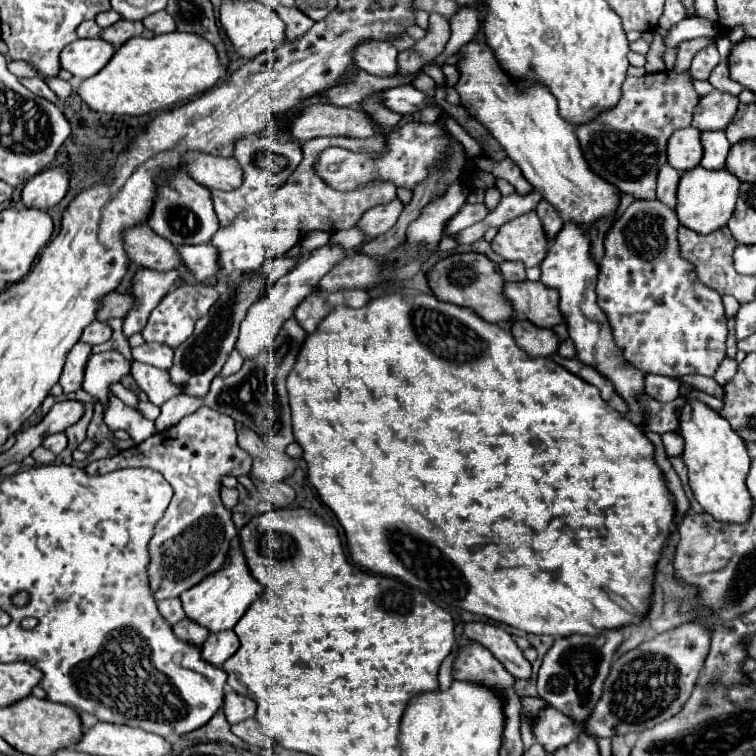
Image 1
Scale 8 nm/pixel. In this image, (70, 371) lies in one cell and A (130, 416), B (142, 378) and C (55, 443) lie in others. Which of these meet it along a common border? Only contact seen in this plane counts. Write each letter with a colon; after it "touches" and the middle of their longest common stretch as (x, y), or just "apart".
A: apart
B: apart
C: apart

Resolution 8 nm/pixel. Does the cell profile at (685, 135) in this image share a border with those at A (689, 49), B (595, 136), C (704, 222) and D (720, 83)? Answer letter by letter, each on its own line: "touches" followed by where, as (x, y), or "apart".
A: apart
B: touches (670, 137)
C: touches (691, 168)
D: apart

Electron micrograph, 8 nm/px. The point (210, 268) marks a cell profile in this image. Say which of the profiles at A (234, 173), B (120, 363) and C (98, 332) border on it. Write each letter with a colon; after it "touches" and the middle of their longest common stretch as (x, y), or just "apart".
A: apart
B: apart
C: apart

